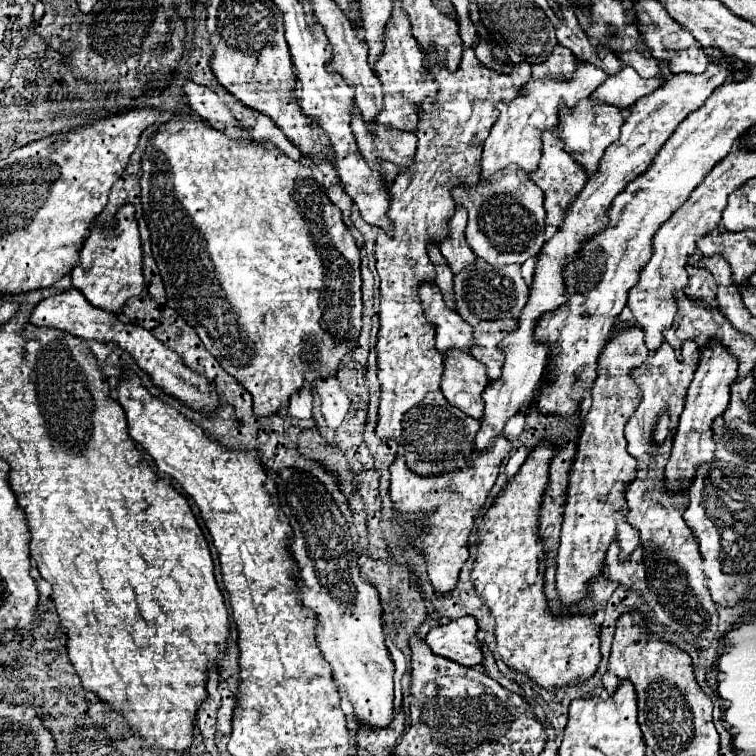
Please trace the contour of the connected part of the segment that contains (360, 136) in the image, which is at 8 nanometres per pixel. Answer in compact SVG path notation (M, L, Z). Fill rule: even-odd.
M353 108L351 128L357 138L359 152L371 170L385 174L379 166L381 160L393 162L399 168L399 172L405 172L409 168L409 164L413 164L415 150L417 150L417 136L415 134L393 132L389 128L381 128L377 122L367 124L355 108ZM369 126L375 128L375 134L369 132Z

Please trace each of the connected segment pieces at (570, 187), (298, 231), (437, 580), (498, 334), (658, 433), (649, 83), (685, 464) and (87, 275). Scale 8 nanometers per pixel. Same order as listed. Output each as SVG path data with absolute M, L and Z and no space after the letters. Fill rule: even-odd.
M543 132L541 136L543 140L543 150L541 150L541 160L539 160L539 166L535 172L529 174L529 178L543 190L545 194L545 200L543 200L543 206L545 206L545 220L547 224L559 228L561 220L563 220L563 214L565 214L565 208L569 206L569 202L573 200L573 196L577 196L577 192L581 192L587 176L585 176L585 170L563 150L563 144L561 144L561 138L557 136L557 132Z
M175 114L175 118L165 124L167 128L151 138L151 146L147 146L141 158L141 204L147 226L151 230L153 256L167 290L169 308L173 308L185 322L189 322L197 330L205 348L253 396L255 416L269 416L283 404L287 404L291 394L299 388L313 386L317 380L337 374L345 354L351 352L351 342L357 340L361 330L363 308L359 248L341 220L341 210L329 200L323 186L315 182L311 168L303 166L297 160L291 160L279 150L267 150L263 144L239 144L237 140L231 140L223 132L211 128L207 122L195 122L195 126L189 126L189 120L189 114Z
M497 436L493 438L493 442L483 448L483 450L473 450L469 454L469 464L467 468L461 468L461 470L453 470L453 472L445 472L445 474L439 474L439 476L419 476L415 472L411 472L405 464L405 456L397 456L391 464L391 500L395 502L395 506L399 508L397 516L401 518L409 518L415 514L421 516L423 522L431 524L431 530L423 536L421 540L421 552L427 560L427 570L429 570L429 578L431 578L431 584L437 592L441 594L447 594L455 588L457 580L459 580L459 572L461 572L461 566L463 562L469 558L469 532L473 530L473 522L477 518L477 512L481 510L481 506L485 504L487 500L487 494L489 490L493 488L497 476L499 476L499 466L501 466L501 460L513 450L513 444L505 438L505 436Z
M475 258L475 262L461 272L455 274L455 312L473 326L473 348L471 356L485 364L487 376L497 378L501 374L501 350L497 344L513 332L517 326L517 316L521 314L521 308L525 306L529 286L521 278L521 266L509 264L509 266L491 266L481 258Z
M661 416L661 420L655 426L655 444L661 446L665 442L667 434L669 434L669 418L667 416Z
M661 64L661 80L653 80L653 78L645 80L633 68L625 66L617 76L607 78L591 96L595 100L605 100L607 104L627 110L639 98L647 96L649 92L655 92L667 80L667 72L669 72L669 68L665 68L665 64Z
M711 340L709 348L705 348L701 352L701 362L699 362L695 378L689 386L685 410L681 414L681 420L679 420L679 426L675 432L671 458L665 468L669 490L681 492L683 488L689 488L689 484L693 482L695 466L699 462L713 460L715 444L713 444L713 432L709 432L709 424L715 420L715 416L723 414L725 408L729 406L729 388L735 378L737 378L737 360L733 356L729 356L729 350L721 348L721 344L717 340Z
M125 204L115 214L117 222L111 228L95 226L91 228L89 238L83 244L81 250L81 262L73 268L71 280L73 286L79 288L85 298L103 310L121 310L125 300L141 294L145 288L145 276L143 276L143 250L139 240L139 228L135 220L135 208L133 204Z

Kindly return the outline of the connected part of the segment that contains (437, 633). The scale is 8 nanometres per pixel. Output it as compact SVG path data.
M461 616L445 626L431 628L427 634L427 644L433 654L471 668L483 662L481 644L475 634L477 620L473 616Z

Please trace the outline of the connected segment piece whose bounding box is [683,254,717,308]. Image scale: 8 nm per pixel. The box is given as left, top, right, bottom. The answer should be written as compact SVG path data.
M695 254L695 256L689 258L689 266L687 266L689 282L687 282L687 286L685 286L683 292L691 300L703 300L709 306L717 308L717 300L715 300L715 296L717 296L717 284L713 280L713 274L707 274L703 268L693 266L697 260L701 260L699 254Z

